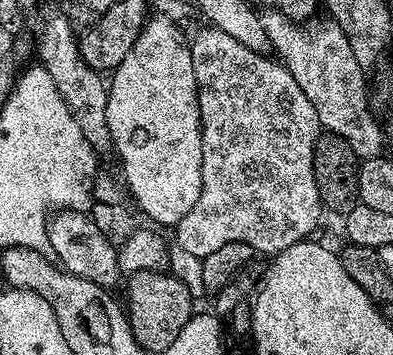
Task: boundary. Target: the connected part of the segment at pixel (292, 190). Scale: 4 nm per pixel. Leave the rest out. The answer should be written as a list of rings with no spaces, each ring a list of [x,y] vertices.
[[[212,27],[204,28],[197,34],[192,34],[189,47],[191,63],[195,63],[195,83],[199,95],[201,138],[203,139],[203,187],[199,191],[199,199],[195,203],[195,207],[191,207],[191,211],[187,211],[187,215],[183,215],[183,219],[179,219],[179,223],[175,226],[175,233],[177,233],[177,242],[175,241],[175,243],[187,255],[195,255],[200,258],[211,255],[211,251],[219,251],[219,247],[223,247],[223,243],[247,243],[253,248],[254,254],[276,255],[295,243],[312,238],[316,234],[313,232],[316,231],[317,224],[321,221],[323,206],[313,170],[315,143],[323,132],[319,123],[319,115],[315,115],[315,107],[311,107],[311,99],[307,99],[307,95],[303,95],[299,83],[295,83],[295,75],[291,75],[289,68],[281,64],[280,60],[243,46],[238,40],[225,34],[223,30]]]

